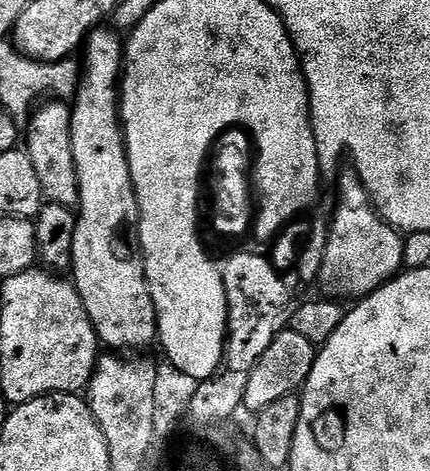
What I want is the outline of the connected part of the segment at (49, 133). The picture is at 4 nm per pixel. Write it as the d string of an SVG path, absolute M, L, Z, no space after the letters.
M44 101L30 115L25 126L25 149L29 160L33 160L33 169L37 172L37 180L41 184L44 199L62 206L78 207L79 185L77 184L77 164L73 164L71 106L66 101Z

